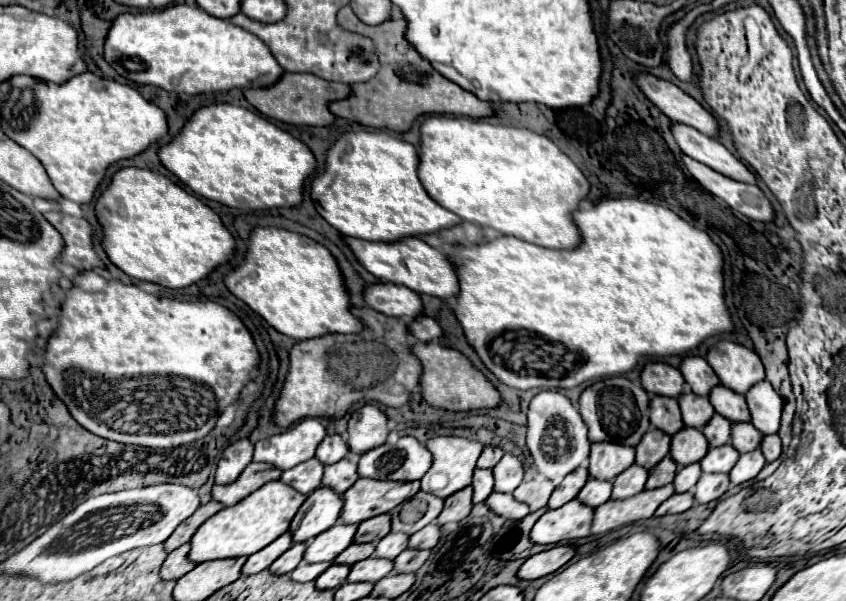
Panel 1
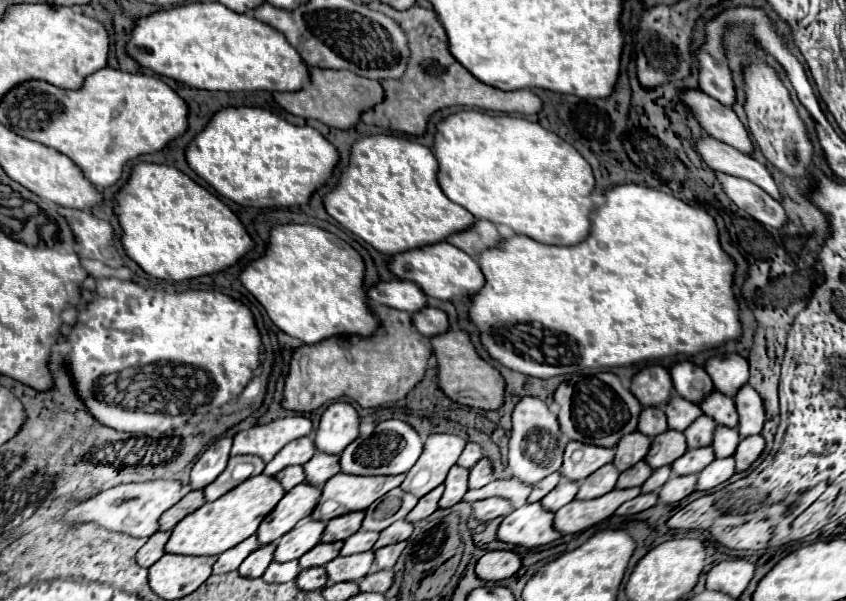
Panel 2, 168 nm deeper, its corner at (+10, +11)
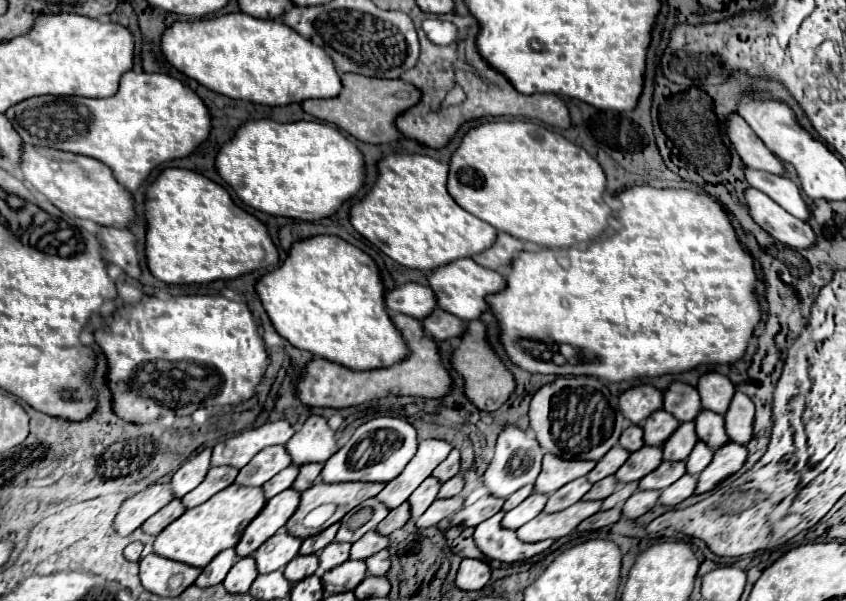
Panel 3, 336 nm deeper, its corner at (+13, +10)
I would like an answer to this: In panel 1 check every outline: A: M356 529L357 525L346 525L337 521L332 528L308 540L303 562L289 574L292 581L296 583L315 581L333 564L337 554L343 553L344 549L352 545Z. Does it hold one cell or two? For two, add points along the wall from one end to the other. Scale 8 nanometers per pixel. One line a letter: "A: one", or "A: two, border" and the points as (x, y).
A: two, border (303, 562), (327, 561), (332, 563)

